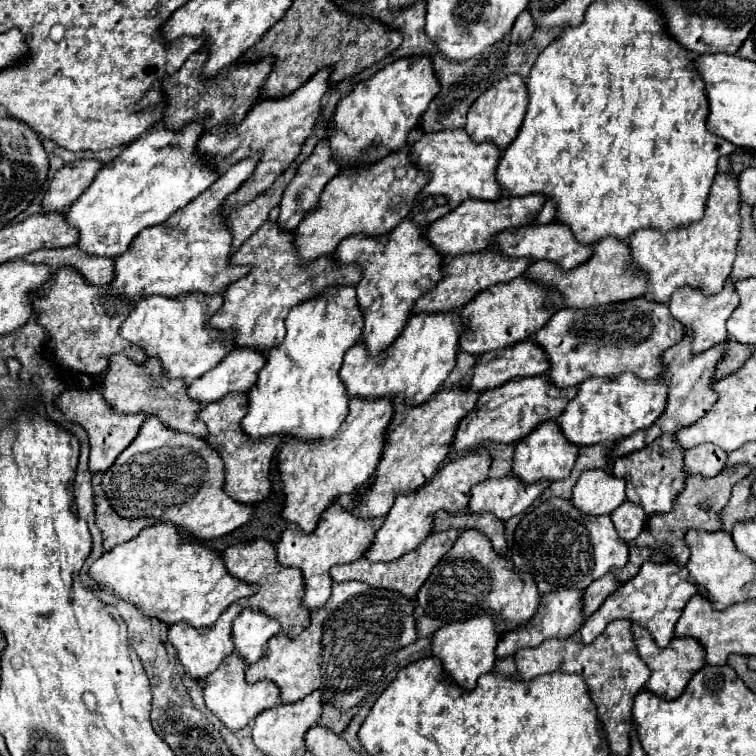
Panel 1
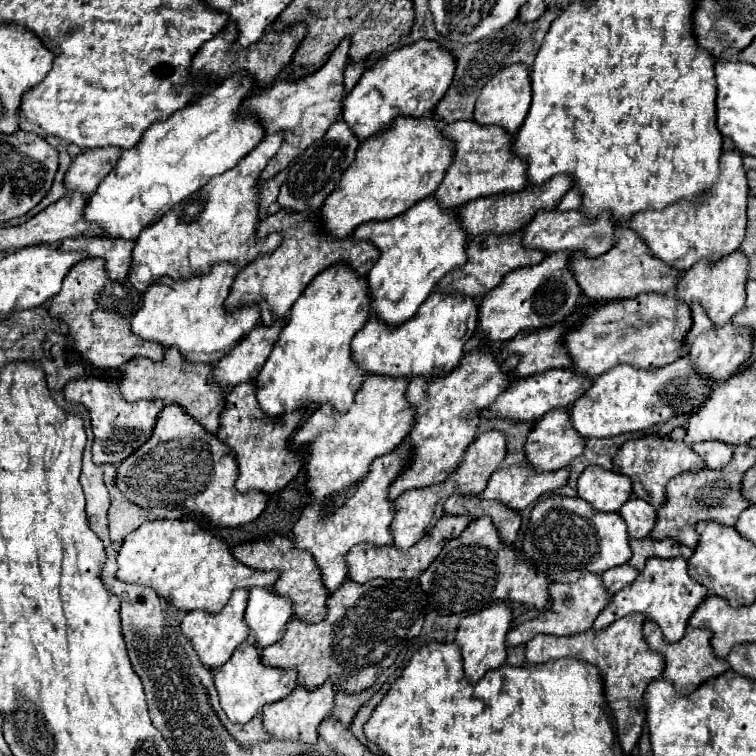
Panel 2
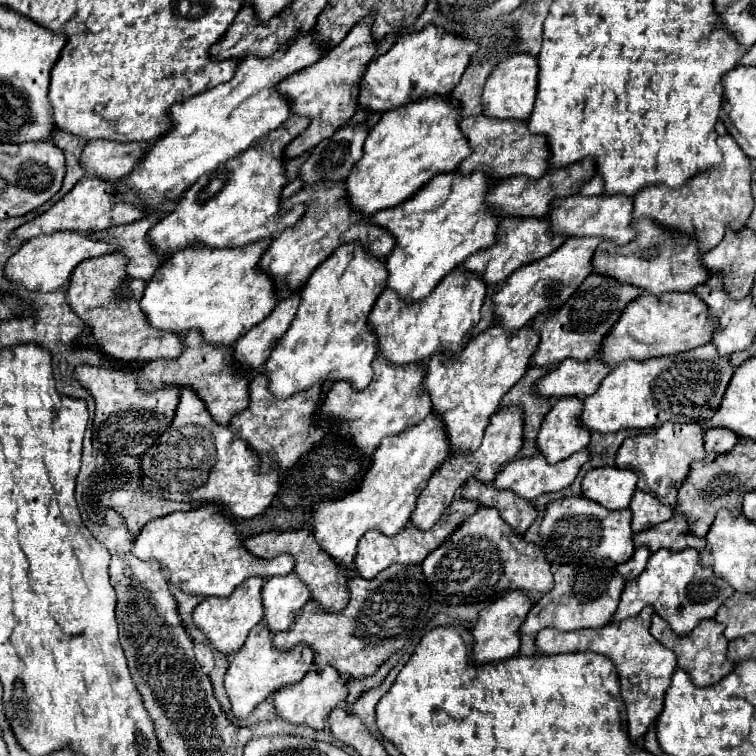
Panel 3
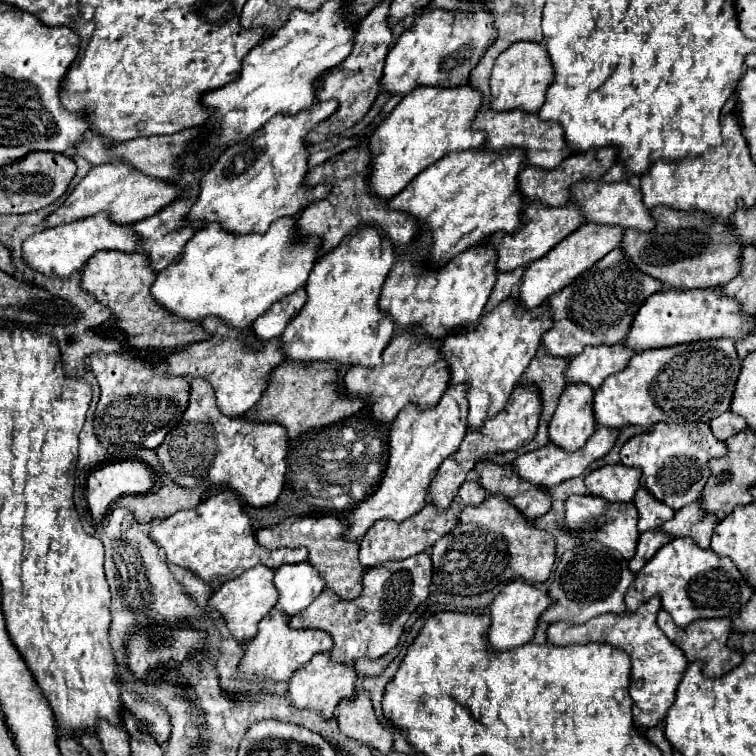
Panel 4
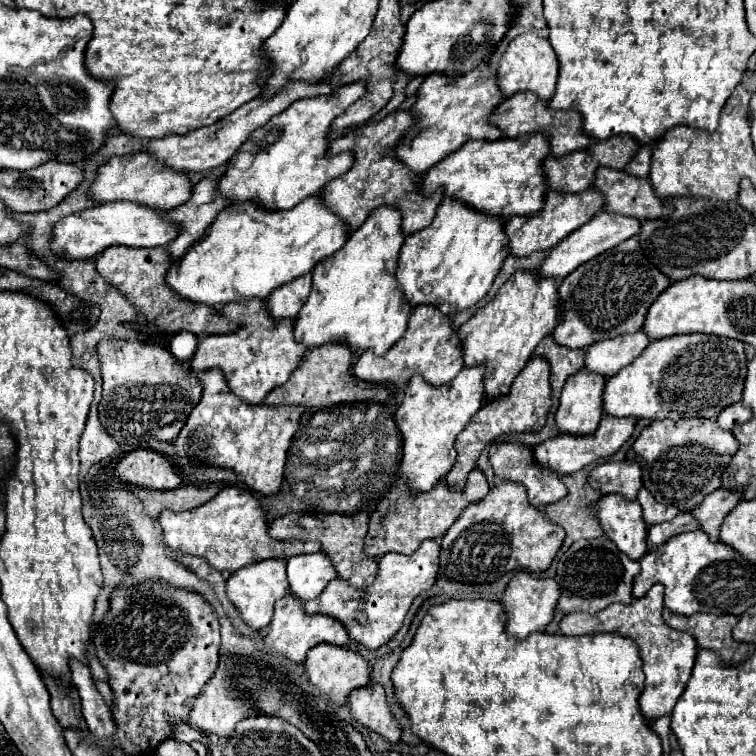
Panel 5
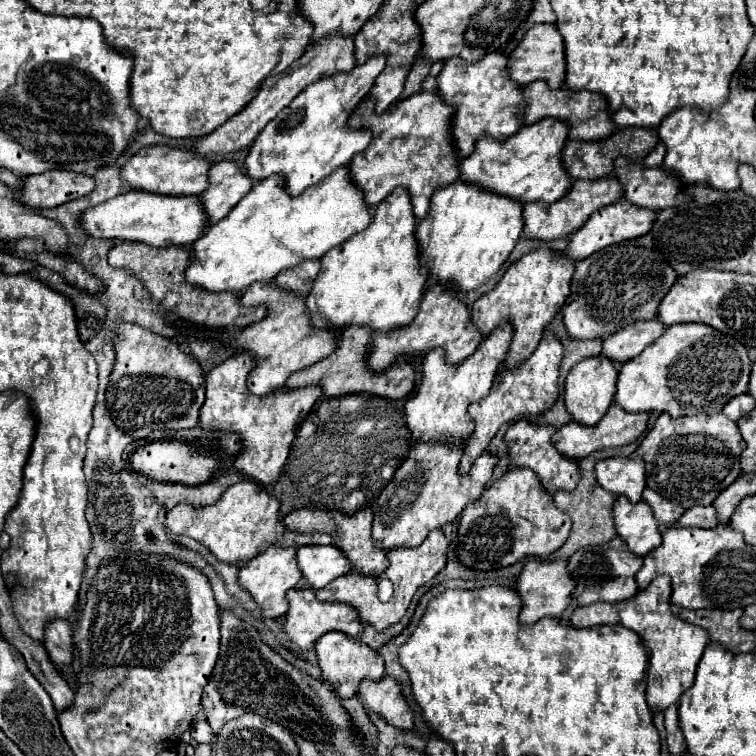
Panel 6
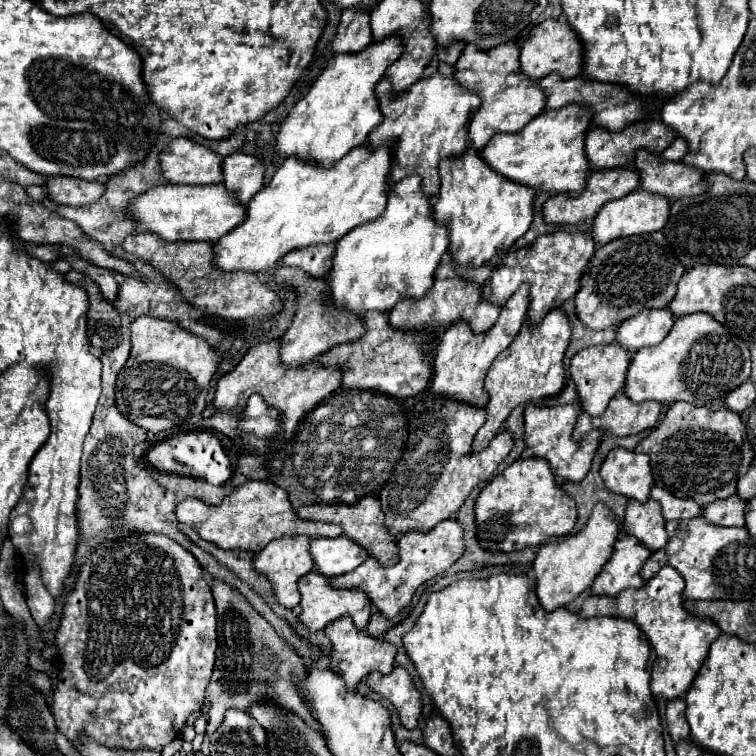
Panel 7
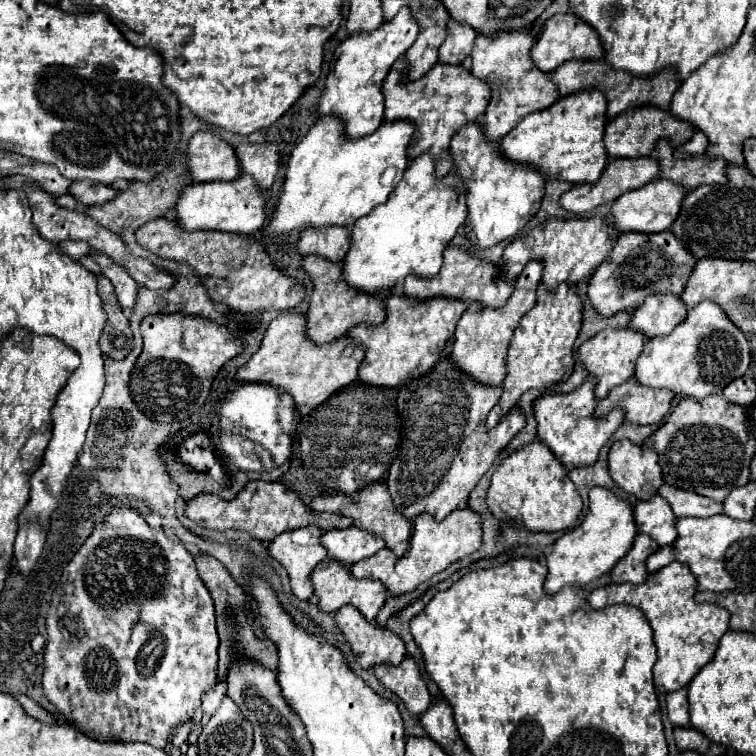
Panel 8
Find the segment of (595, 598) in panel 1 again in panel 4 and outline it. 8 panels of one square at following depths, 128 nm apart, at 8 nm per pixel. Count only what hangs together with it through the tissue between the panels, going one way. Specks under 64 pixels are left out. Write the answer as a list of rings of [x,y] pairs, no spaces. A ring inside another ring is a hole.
[[[648,530],[644,534],[640,534],[640,540],[638,540],[638,550],[634,554],[634,558],[628,562],[628,568],[638,574],[642,570],[642,566],[658,552],[658,548],[664,544],[664,542],[670,542],[668,536],[664,536],[660,530]]]

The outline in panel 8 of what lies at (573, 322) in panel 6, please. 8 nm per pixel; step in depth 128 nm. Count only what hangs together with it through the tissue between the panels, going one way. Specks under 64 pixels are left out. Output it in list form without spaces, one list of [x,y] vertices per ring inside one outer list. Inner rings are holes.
[[[670,230],[656,234],[620,234],[608,258],[598,266],[598,270],[588,280],[590,306],[598,316],[608,318],[616,312],[636,310],[644,304],[648,296],[654,294],[680,296],[694,264],[694,256],[688,256],[688,252],[684,252],[684,246],[672,236]]]

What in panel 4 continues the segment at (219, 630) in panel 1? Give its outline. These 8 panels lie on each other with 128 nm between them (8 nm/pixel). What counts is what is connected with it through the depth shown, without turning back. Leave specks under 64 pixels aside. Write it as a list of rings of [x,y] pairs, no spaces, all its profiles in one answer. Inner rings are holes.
[[[256,566],[256,568],[250,568],[244,576],[230,580],[228,584],[222,584],[210,596],[208,606],[224,618],[226,628],[232,632],[232,638],[236,642],[252,640],[252,636],[256,636],[256,624],[274,608],[276,588],[272,588],[272,576],[274,576],[274,570],[264,568],[264,566]]]

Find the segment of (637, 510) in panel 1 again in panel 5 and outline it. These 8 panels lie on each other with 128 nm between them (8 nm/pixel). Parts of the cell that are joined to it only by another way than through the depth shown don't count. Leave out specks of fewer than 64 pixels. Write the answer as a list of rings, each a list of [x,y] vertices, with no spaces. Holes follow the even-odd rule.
[[[640,488],[638,502],[640,502],[642,510],[644,510],[644,522],[648,526],[660,524],[660,522],[666,522],[666,520],[672,520],[680,512],[676,506],[666,506],[666,504],[656,502],[656,498],[646,488]]]

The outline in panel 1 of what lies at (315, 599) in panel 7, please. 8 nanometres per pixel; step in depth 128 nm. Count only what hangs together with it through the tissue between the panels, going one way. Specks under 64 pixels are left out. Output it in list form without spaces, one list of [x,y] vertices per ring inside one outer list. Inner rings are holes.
[[[230,654],[230,656],[224,658],[220,668],[204,680],[204,702],[206,702],[208,710],[232,732],[242,730],[260,712],[274,708],[280,700],[280,690],[276,688],[276,684],[272,684],[268,680],[262,680],[262,682],[256,682],[256,684],[246,684],[244,668],[246,668],[246,664],[240,660],[240,656]]]

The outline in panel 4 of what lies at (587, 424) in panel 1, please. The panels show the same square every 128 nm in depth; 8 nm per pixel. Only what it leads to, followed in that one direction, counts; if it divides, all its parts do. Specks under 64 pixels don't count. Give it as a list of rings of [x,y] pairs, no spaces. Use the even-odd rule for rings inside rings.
[[[732,338],[634,354],[622,372],[608,376],[596,390],[594,418],[598,426],[616,430],[622,426],[652,428],[658,422],[710,422],[730,408],[738,374],[740,360]]]

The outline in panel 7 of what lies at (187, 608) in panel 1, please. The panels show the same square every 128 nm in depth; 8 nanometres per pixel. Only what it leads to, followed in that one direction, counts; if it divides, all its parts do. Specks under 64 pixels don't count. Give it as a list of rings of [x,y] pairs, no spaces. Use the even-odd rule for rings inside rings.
[[[244,482],[234,488],[218,506],[208,506],[200,500],[182,500],[176,506],[176,520],[180,524],[192,526],[200,538],[216,544],[222,550],[246,550],[260,552],[268,542],[284,536],[308,536],[308,538],[338,538],[342,536],[340,526],[316,524],[300,520],[292,510],[288,496],[282,488],[270,482]]]

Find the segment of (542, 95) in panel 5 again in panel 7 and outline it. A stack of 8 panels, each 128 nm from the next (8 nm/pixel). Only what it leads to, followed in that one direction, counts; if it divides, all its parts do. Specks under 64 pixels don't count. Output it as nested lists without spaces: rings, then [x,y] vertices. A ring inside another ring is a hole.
[[[546,20],[534,26],[526,40],[520,46],[520,68],[530,80],[540,80],[552,72],[560,74],[564,80],[570,80],[580,74],[580,44],[576,44],[576,36],[566,22],[560,20]]]

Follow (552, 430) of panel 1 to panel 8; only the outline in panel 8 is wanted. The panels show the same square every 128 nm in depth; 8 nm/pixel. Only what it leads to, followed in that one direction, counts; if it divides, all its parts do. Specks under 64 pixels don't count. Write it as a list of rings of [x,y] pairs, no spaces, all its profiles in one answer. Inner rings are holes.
[[[622,328],[622,330],[604,330],[578,348],[578,358],[584,364],[588,376],[596,378],[596,390],[594,390],[596,400],[604,400],[612,388],[624,384],[634,376],[634,364],[638,354],[642,352],[642,344],[644,336],[632,332],[630,328]]]

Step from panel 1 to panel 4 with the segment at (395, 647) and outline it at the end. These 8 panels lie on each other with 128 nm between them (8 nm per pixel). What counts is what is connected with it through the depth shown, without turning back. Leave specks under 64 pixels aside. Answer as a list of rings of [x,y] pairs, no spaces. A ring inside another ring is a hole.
[[[422,552],[412,558],[384,564],[384,568],[368,568],[362,576],[362,594],[352,602],[340,602],[338,596],[330,590],[324,590],[304,612],[298,612],[290,618],[290,628],[306,628],[306,630],[324,630],[332,636],[334,648],[330,650],[332,662],[354,666],[358,658],[378,660],[386,652],[390,652],[408,622],[410,614],[424,604],[430,592],[432,580],[432,562],[430,554]],[[358,612],[364,612],[364,618],[358,620]]]

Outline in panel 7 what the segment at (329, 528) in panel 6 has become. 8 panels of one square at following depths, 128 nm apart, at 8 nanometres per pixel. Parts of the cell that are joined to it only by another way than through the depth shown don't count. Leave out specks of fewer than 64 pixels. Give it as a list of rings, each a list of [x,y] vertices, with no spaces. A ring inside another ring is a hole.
[[[364,496],[364,500],[358,500],[356,504],[312,504],[312,506],[302,506],[298,510],[298,516],[302,520],[312,520],[312,522],[328,522],[328,524],[338,524],[344,528],[344,534],[362,546],[368,556],[376,558],[380,566],[392,566],[396,562],[396,540],[384,532],[384,514],[380,508],[380,500],[374,496]]]

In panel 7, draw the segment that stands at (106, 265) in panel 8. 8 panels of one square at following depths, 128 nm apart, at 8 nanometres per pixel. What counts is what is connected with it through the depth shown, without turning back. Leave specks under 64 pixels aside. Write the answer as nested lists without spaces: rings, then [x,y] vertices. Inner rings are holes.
[[[84,262],[84,272],[92,278],[92,280],[96,280],[96,284],[100,286],[100,292],[102,292],[102,296],[108,300],[108,302],[112,302],[114,298],[116,298],[116,274],[112,272],[112,270],[106,270],[106,268],[98,268],[98,266],[92,266],[92,264],[86,264]]]

